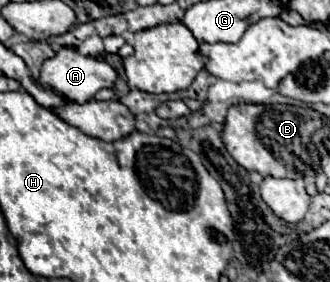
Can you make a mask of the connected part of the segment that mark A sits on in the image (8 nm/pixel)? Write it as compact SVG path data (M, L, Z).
M65 48L65 50L59 50L53 58L49 58L49 60L43 62L39 84L43 88L55 90L57 94L61 94L63 98L67 98L71 102L83 104L83 102L93 100L93 96L101 88L113 88L115 78L117 78L117 74L115 74L115 70L107 62L95 60L91 56L83 56L75 48Z

